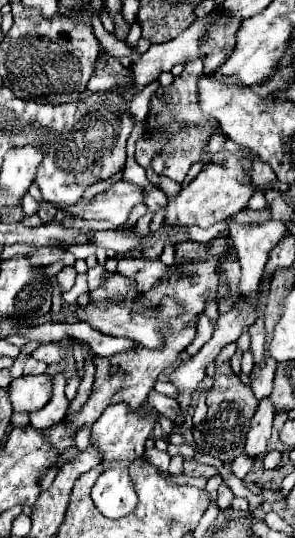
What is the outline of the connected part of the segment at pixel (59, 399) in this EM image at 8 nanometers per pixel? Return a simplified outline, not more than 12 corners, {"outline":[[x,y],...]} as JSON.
{"outline":[[53,375],[53,395],[41,411],[29,415],[37,429],[49,427],[41,421],[63,421],[69,401],[67,379]]}

